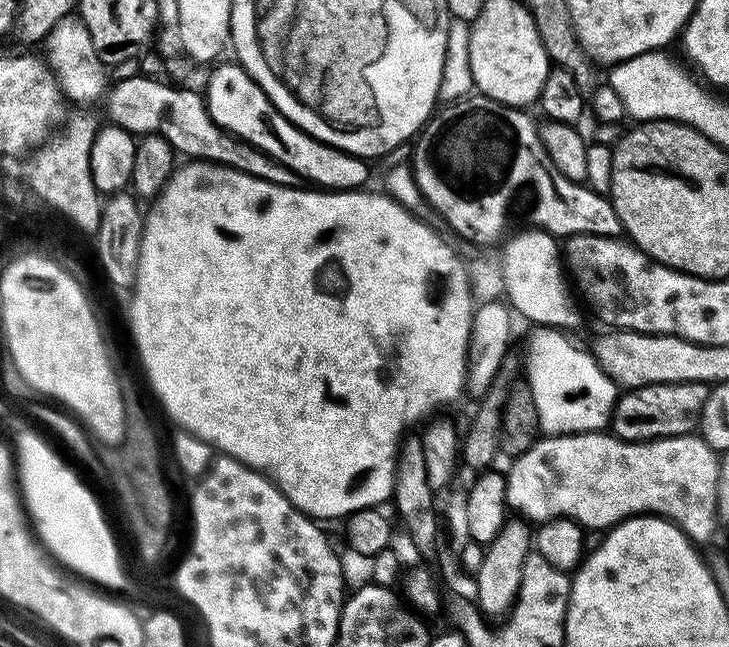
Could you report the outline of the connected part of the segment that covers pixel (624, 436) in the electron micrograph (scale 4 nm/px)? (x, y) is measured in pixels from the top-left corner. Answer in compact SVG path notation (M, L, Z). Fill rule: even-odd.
M648 384L629 389L616 401L610 417L611 433L619 440L655 440L664 436L689 435L697 425L699 411L710 391L709 385Z

